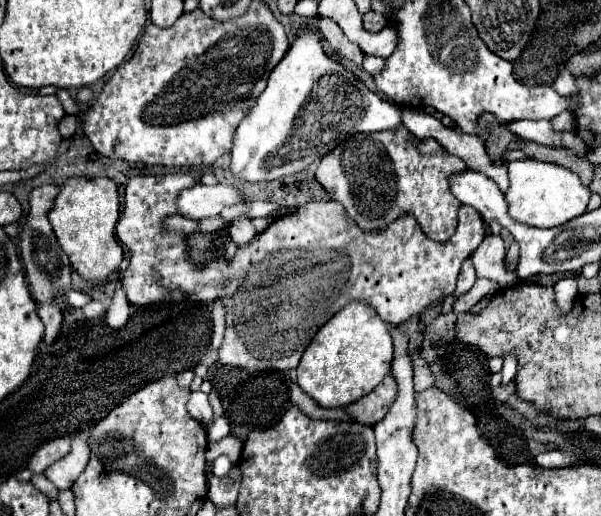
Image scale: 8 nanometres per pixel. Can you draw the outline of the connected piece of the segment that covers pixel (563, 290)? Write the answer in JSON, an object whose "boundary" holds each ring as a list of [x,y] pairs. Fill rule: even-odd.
{"boundary":[[[563,278],[559,280],[559,296],[557,296],[557,302],[559,302],[559,308],[563,314],[571,312],[571,302],[573,298],[577,296],[577,280],[575,278]]]}

